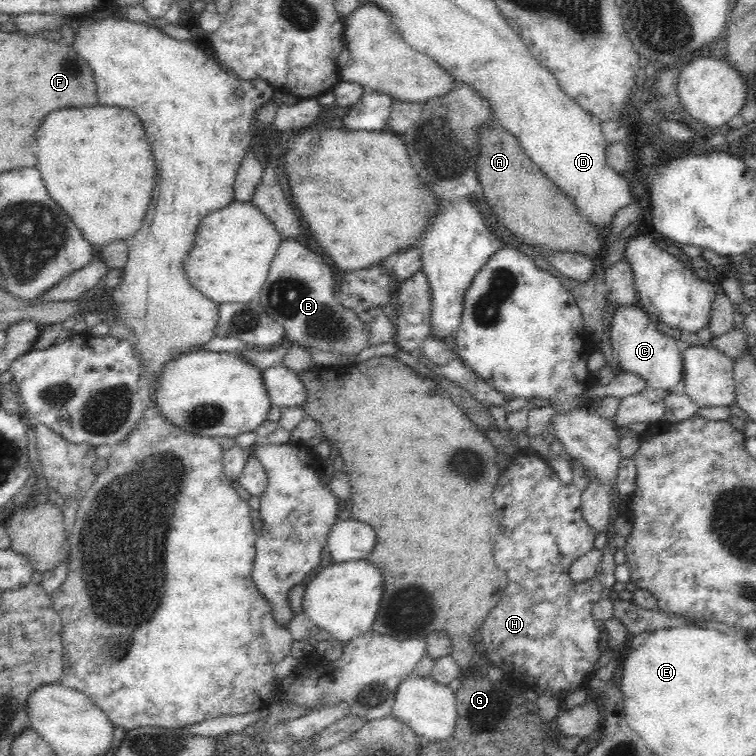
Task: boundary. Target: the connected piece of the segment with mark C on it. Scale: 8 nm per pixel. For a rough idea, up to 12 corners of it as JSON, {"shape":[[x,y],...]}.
{"shape":[[637,305],[616,306],[608,340],[623,371],[667,393],[678,344]]}

